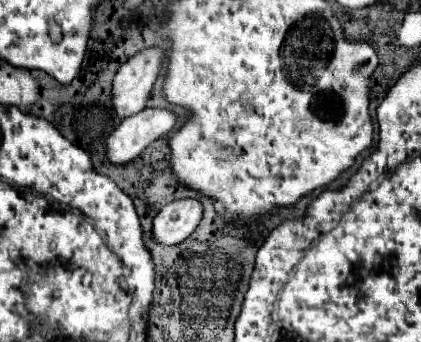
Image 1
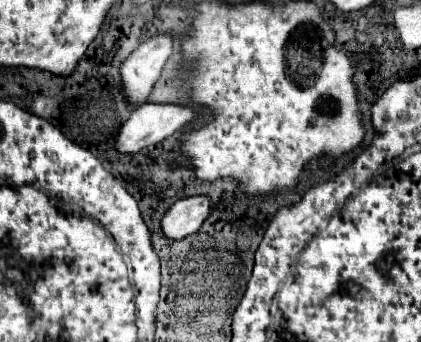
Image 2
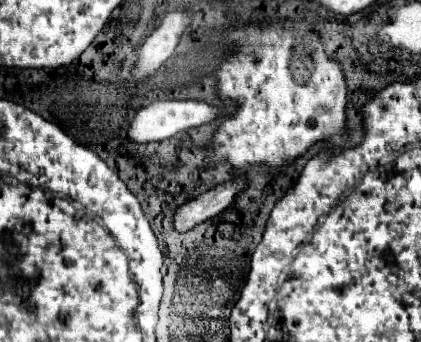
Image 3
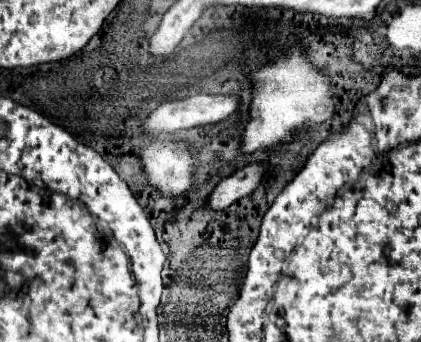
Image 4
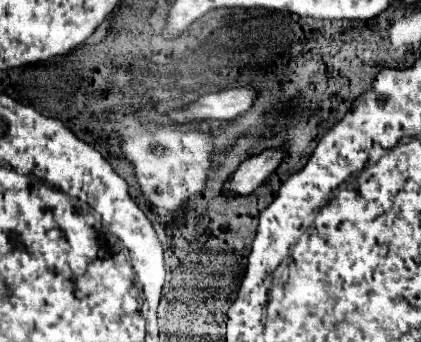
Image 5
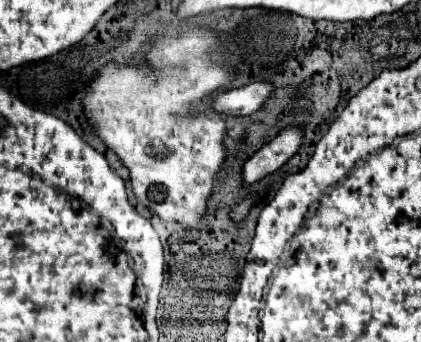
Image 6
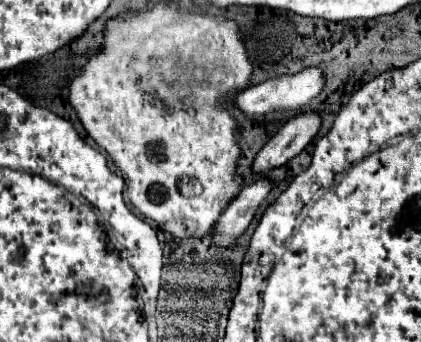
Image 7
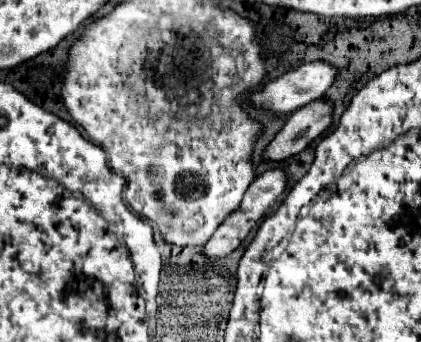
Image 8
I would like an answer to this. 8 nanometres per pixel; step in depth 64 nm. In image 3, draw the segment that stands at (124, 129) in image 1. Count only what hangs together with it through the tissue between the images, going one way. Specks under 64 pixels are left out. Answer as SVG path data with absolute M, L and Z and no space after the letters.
M166 100L166 102L152 102L144 108L140 108L134 116L134 120L128 126L128 140L134 144L148 144L148 142L160 142L166 138L172 138L174 134L206 124L210 122L214 116L218 116L220 110L214 106L208 106L204 102L198 100Z

